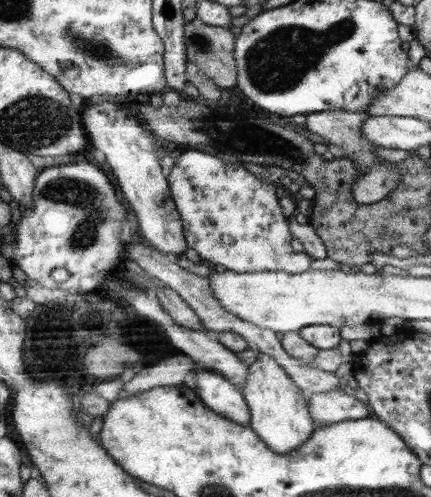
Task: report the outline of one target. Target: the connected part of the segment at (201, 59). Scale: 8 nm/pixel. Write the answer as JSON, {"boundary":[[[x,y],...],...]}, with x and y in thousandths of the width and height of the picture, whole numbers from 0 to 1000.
{"boundary":[[[455,32],[445,44],[429,46],[429,85],[439,123],[464,135],[464,141],[483,157],[490,157],[501,173],[515,179],[550,173],[552,143],[548,115],[543,113],[548,78],[531,56],[497,54]]]}

